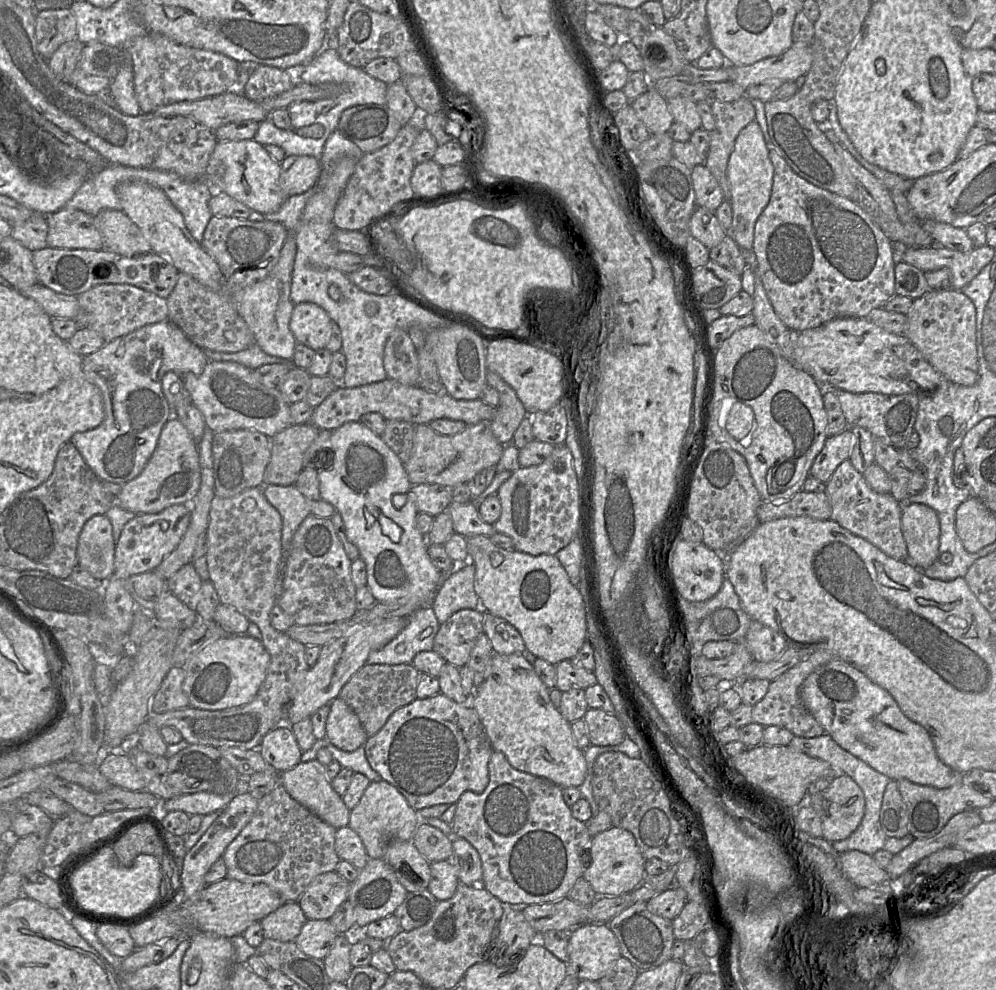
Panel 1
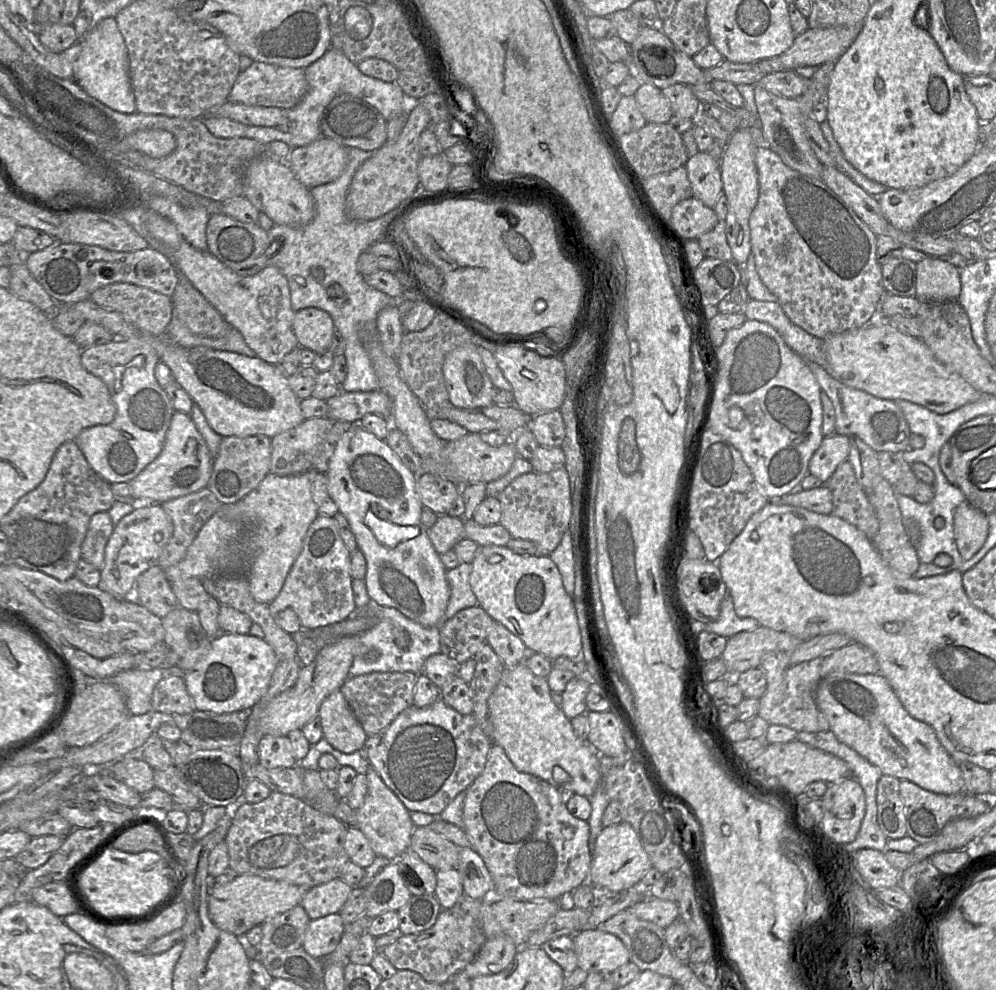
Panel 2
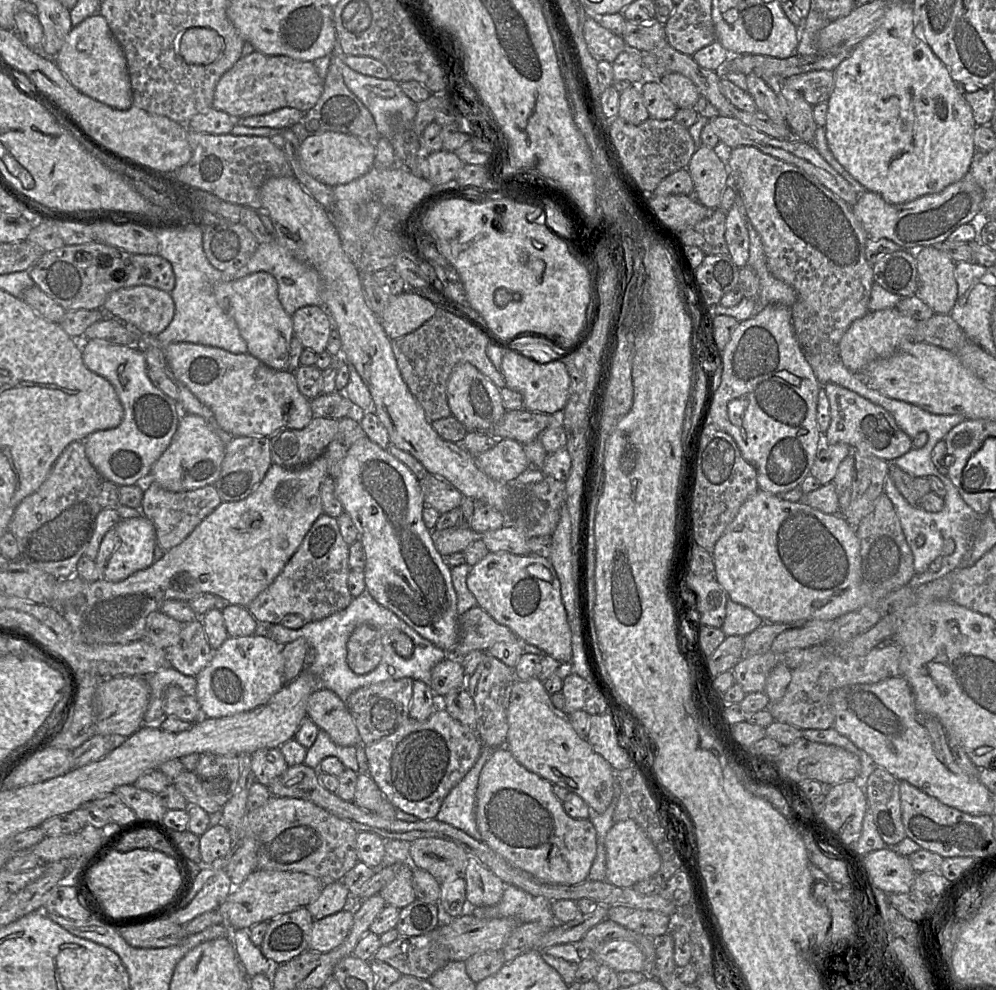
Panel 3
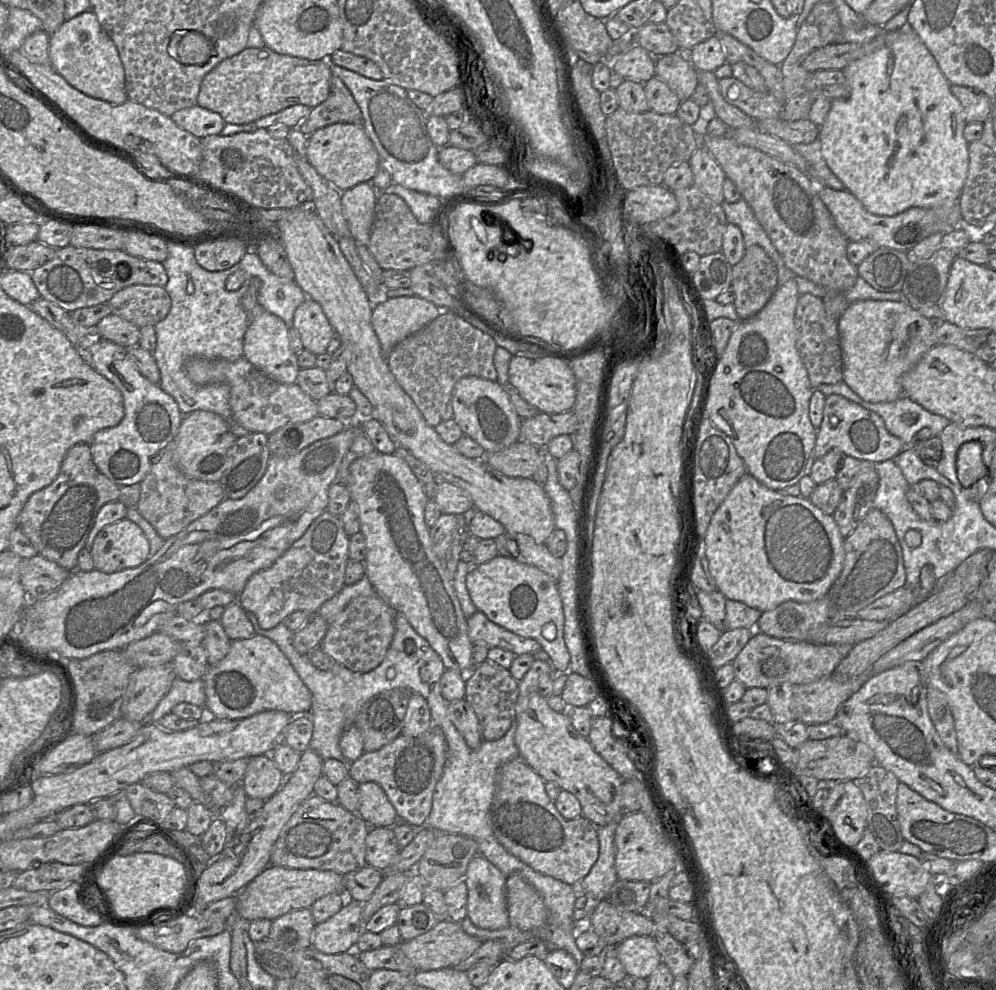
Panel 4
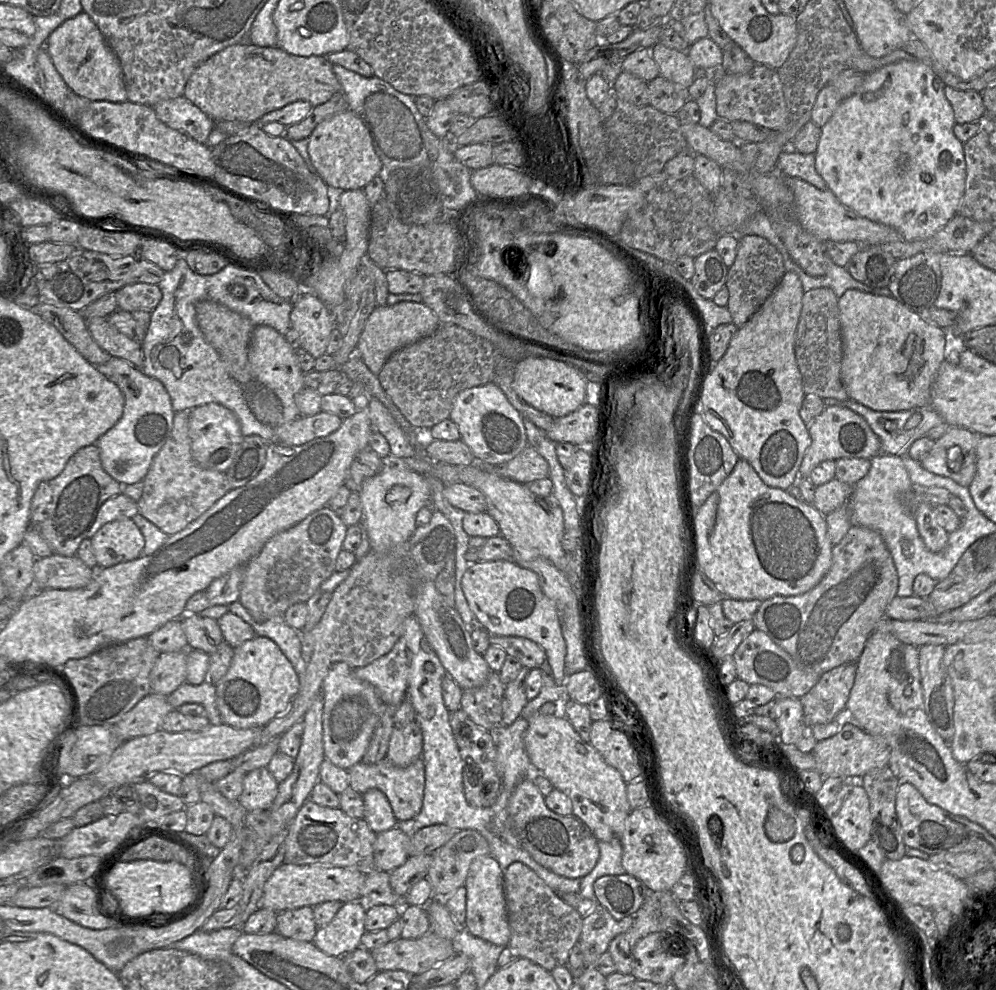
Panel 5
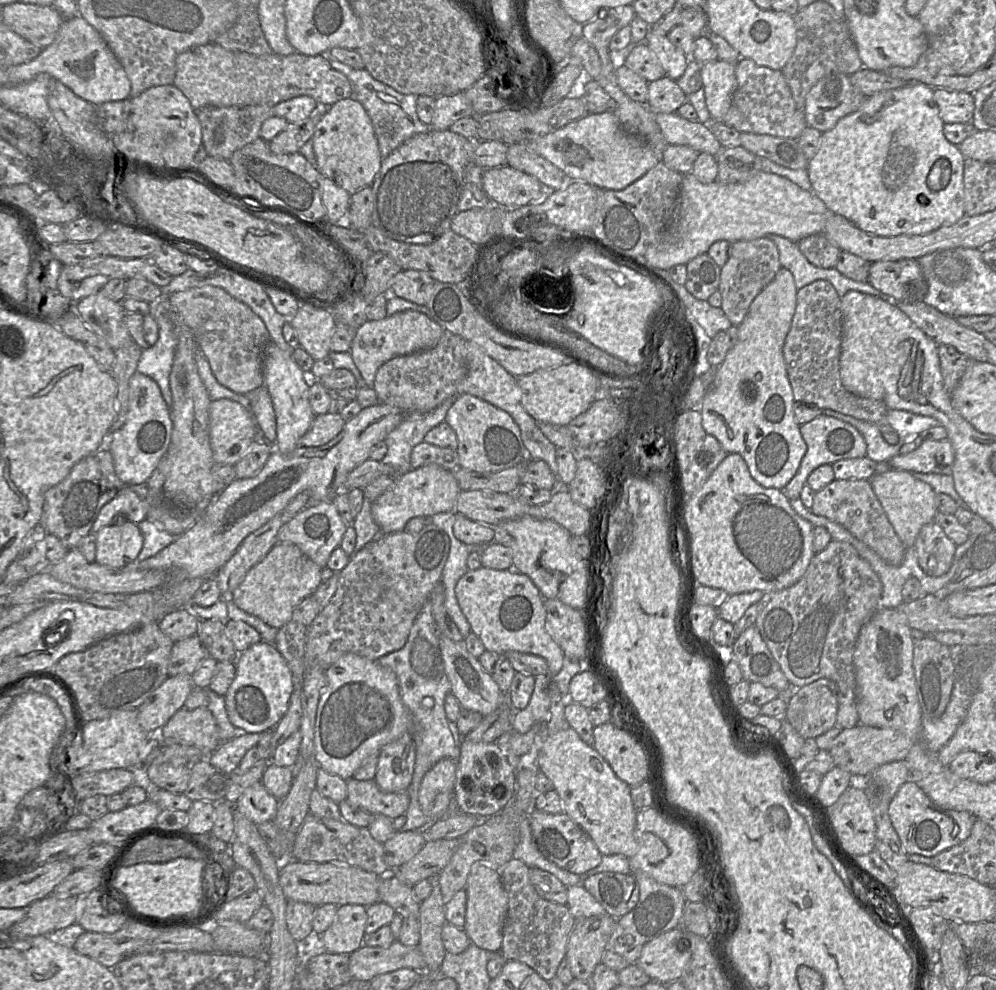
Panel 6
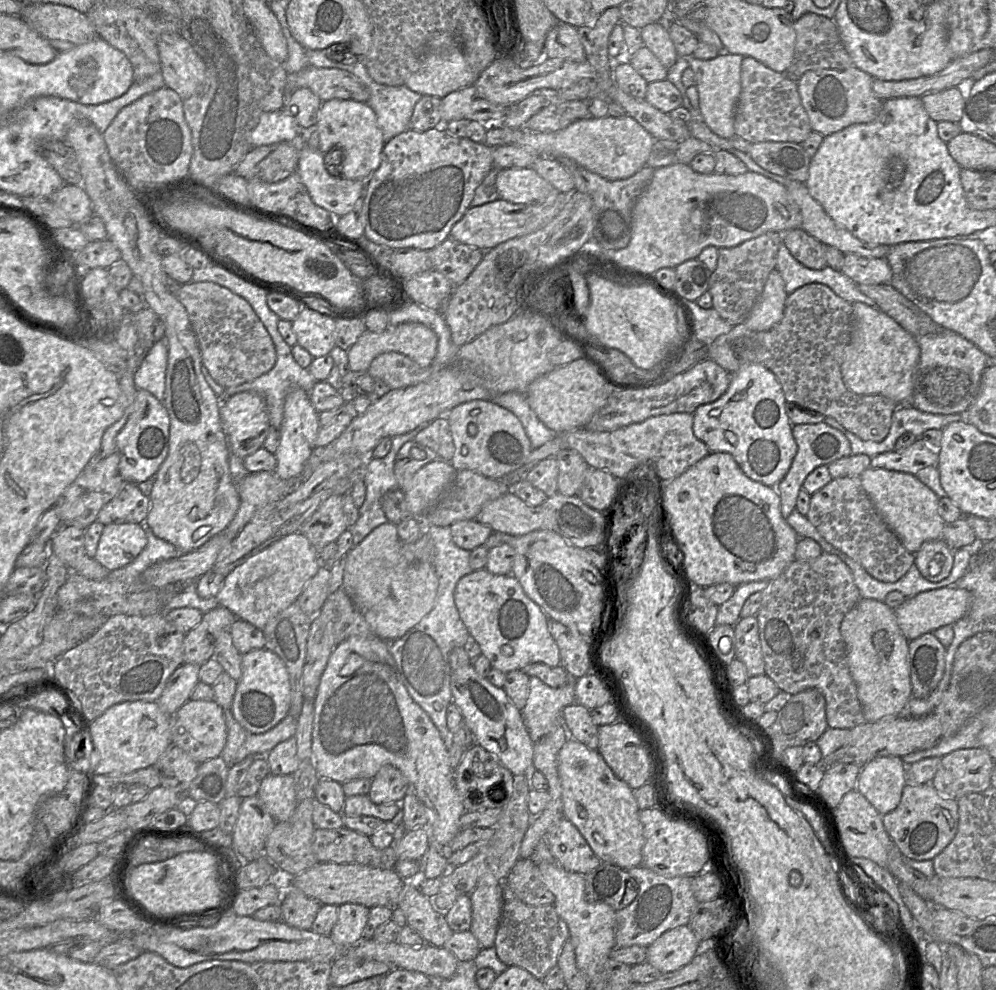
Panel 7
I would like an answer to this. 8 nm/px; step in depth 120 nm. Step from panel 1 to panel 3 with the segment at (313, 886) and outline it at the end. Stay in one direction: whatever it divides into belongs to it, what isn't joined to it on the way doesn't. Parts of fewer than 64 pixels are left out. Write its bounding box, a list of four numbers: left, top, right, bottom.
[306,881,351,921]

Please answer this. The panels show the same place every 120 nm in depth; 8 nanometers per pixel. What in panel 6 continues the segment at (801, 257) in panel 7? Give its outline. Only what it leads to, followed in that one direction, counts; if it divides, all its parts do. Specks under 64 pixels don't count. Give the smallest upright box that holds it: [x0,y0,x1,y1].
[798,234,841,269]

